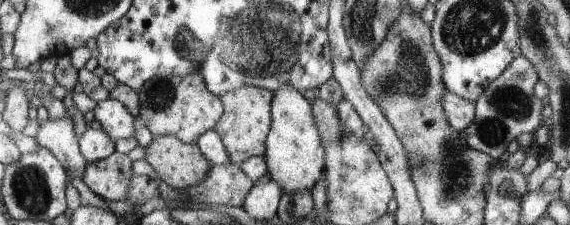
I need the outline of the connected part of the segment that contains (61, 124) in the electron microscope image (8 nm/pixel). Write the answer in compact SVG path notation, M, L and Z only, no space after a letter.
M67 112L61 120L41 121L35 140L61 163L71 180L82 180L88 164L80 153L72 117Z

